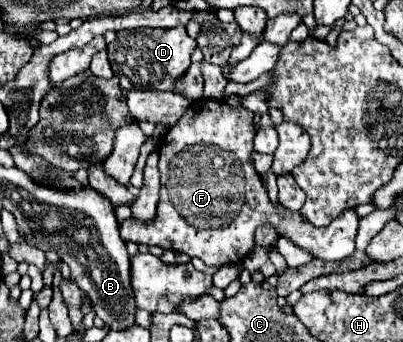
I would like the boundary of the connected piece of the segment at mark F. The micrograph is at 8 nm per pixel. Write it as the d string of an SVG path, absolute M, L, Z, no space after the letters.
M195 100L191 102L189 110L183 118L169 128L159 144L159 170L161 170L161 198L157 204L157 214L151 220L137 220L127 218L121 222L121 238L125 242L147 244L147 246L161 246L177 252L185 252L189 256L201 258L207 266L223 266L223 264L237 264L241 262L255 246L255 230L261 224L269 224L277 230L279 236L285 236L301 250L309 252L313 258L319 260L343 260L355 252L355 236L359 216L355 210L341 212L329 226L317 228L301 218L301 212L291 212L289 208L281 206L279 202L273 204L263 188L261 176L253 168L251 152L253 152L253 112L247 110L233 110L225 106L223 100Z

